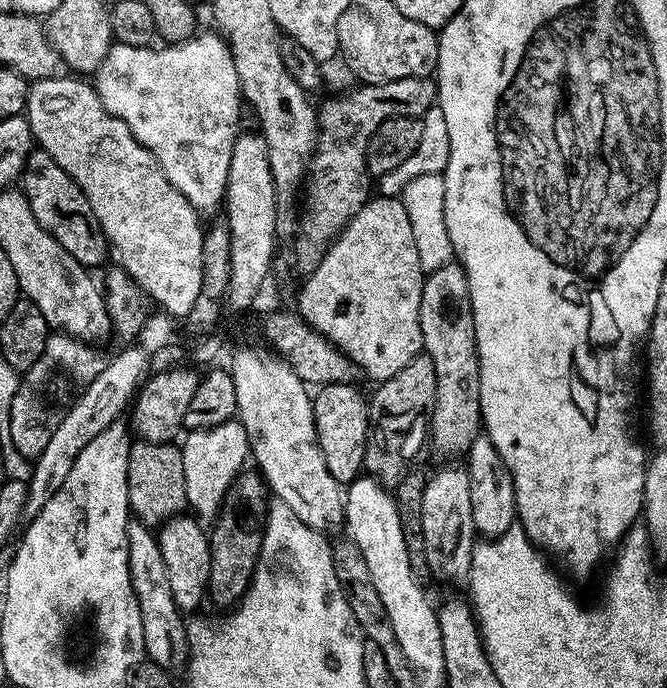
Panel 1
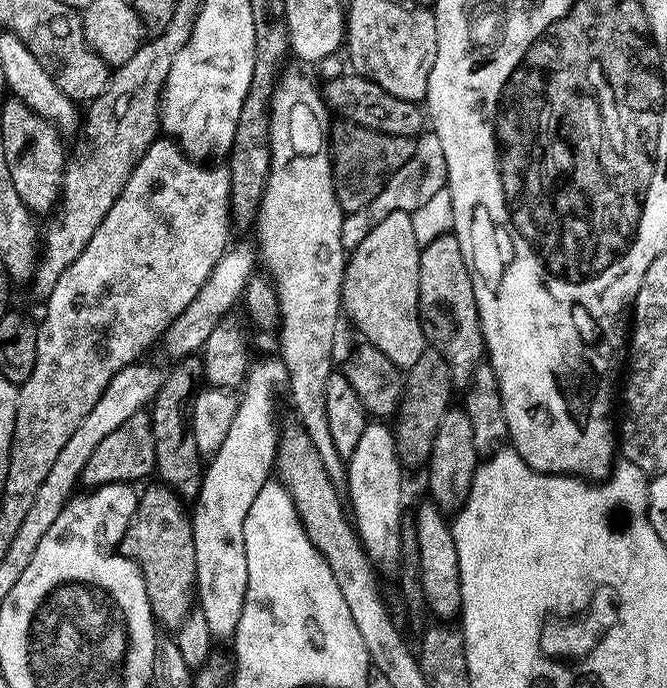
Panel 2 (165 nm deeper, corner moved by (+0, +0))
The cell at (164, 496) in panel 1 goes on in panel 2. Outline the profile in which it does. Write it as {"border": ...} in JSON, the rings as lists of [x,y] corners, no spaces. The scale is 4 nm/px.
{"border":[[[156,482],[153,488],[139,493],[136,502],[136,515],[120,541],[119,551],[129,556],[138,566],[146,582],[146,594],[150,598],[153,617],[161,629],[179,630],[182,622],[189,616],[194,607],[194,589],[196,587],[196,563],[194,562],[194,538],[189,513],[185,501],[181,500],[171,488]]]}

